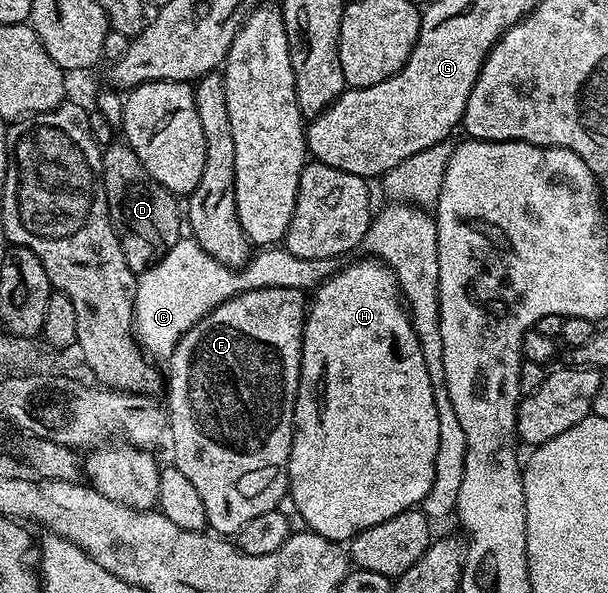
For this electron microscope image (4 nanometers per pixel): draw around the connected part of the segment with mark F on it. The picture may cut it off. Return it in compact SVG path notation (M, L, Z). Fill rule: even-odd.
M254 289L251 292L240 293L238 296L228 298L222 305L198 322L180 338L174 352L168 357L170 363L170 406L168 405L168 441L174 447L172 464L179 468L196 486L200 499L204 502L206 523L211 533L223 538L237 537L238 532L252 518L259 514L273 512L278 504L288 496L290 487L290 451L294 437L294 403L300 382L300 362L302 361L302 335L306 325L307 297L300 289Z

